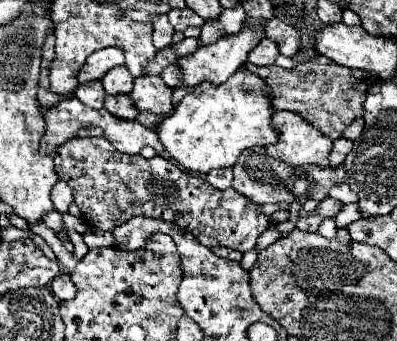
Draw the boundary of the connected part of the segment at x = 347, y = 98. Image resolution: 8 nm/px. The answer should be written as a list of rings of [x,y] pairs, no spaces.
[[[323,56],[299,62],[291,70],[279,68],[275,64],[263,68],[245,62],[245,66],[269,84],[273,92],[275,110],[291,110],[301,114],[305,120],[309,120],[313,126],[317,126],[325,136],[331,136],[333,140],[337,140],[355,118],[363,116],[363,98],[367,96],[367,90],[375,82],[381,82],[381,78],[367,74],[365,70],[341,68],[337,64],[327,62],[327,58]]]

